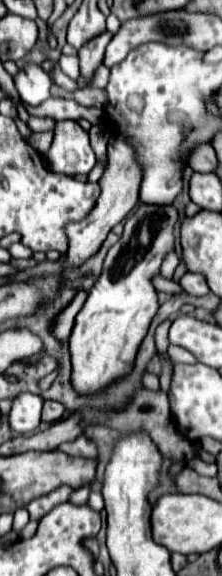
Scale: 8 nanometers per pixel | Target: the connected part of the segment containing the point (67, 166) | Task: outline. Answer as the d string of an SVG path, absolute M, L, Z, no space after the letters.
M61 120L55 122L55 138L51 144L51 150L45 154L45 162L51 170L67 176L75 174L87 174L95 166L95 154L89 144L89 134L75 122L75 120Z

